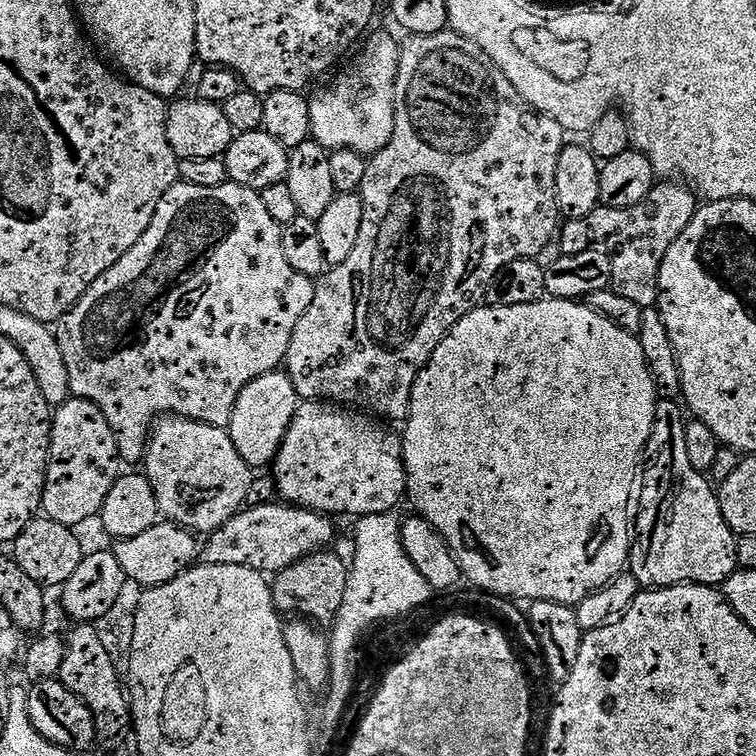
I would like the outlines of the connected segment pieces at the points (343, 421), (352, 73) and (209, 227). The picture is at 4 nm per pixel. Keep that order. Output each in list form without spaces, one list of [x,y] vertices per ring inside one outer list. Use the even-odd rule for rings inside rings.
[[[335,402],[297,403],[274,452],[276,465],[272,472],[276,475],[277,490],[284,495],[281,497],[301,508],[325,514],[359,513],[372,506],[367,504],[390,495],[399,484],[401,487],[406,480],[401,449],[392,445],[379,422],[371,415]]]
[[[374,32],[367,37],[369,40],[360,57],[349,68],[342,69],[329,84],[307,97],[311,139],[325,149],[350,148],[359,154],[372,154],[383,148],[392,136],[394,77],[401,47],[390,33]]]
[[[180,180],[166,192],[155,201],[156,213],[153,214],[148,229],[137,238],[136,245],[117,264],[109,263],[95,277],[97,280],[81,294],[80,301],[54,324],[54,335],[66,366],[71,395],[88,400],[103,410],[105,418],[111,422],[112,430],[116,433],[119,455],[128,460],[141,459],[142,449],[146,444],[146,431],[156,415],[175,414],[186,416],[190,420],[215,421],[216,415],[229,407],[237,385],[263,372],[279,369],[285,354],[288,353],[292,327],[312,299],[313,289],[310,287],[309,277],[294,270],[294,266],[286,262],[286,254],[282,254],[281,225],[270,214],[270,210],[262,206],[262,198],[255,187],[229,180],[221,184],[194,184]]]

